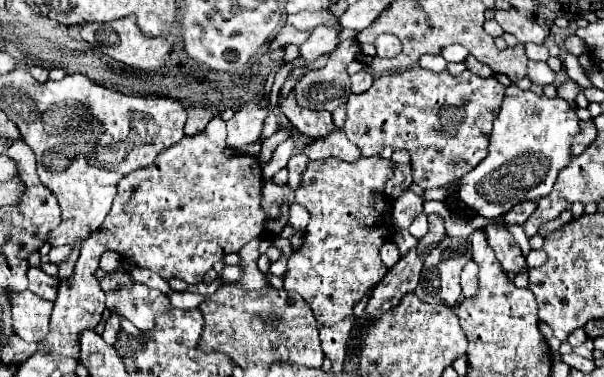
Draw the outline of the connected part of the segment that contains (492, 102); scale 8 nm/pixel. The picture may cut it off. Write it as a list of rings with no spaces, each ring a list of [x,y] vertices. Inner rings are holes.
[[[415,66],[405,72],[375,78],[373,86],[365,94],[351,94],[347,100],[347,120],[343,132],[355,146],[361,148],[363,156],[377,156],[385,146],[409,152],[413,182],[425,190],[449,182],[459,184],[463,174],[467,174],[489,154],[491,126],[499,114],[503,94],[505,86],[495,78],[481,78],[469,70],[465,70],[461,76],[453,76],[447,70],[431,72]]]

